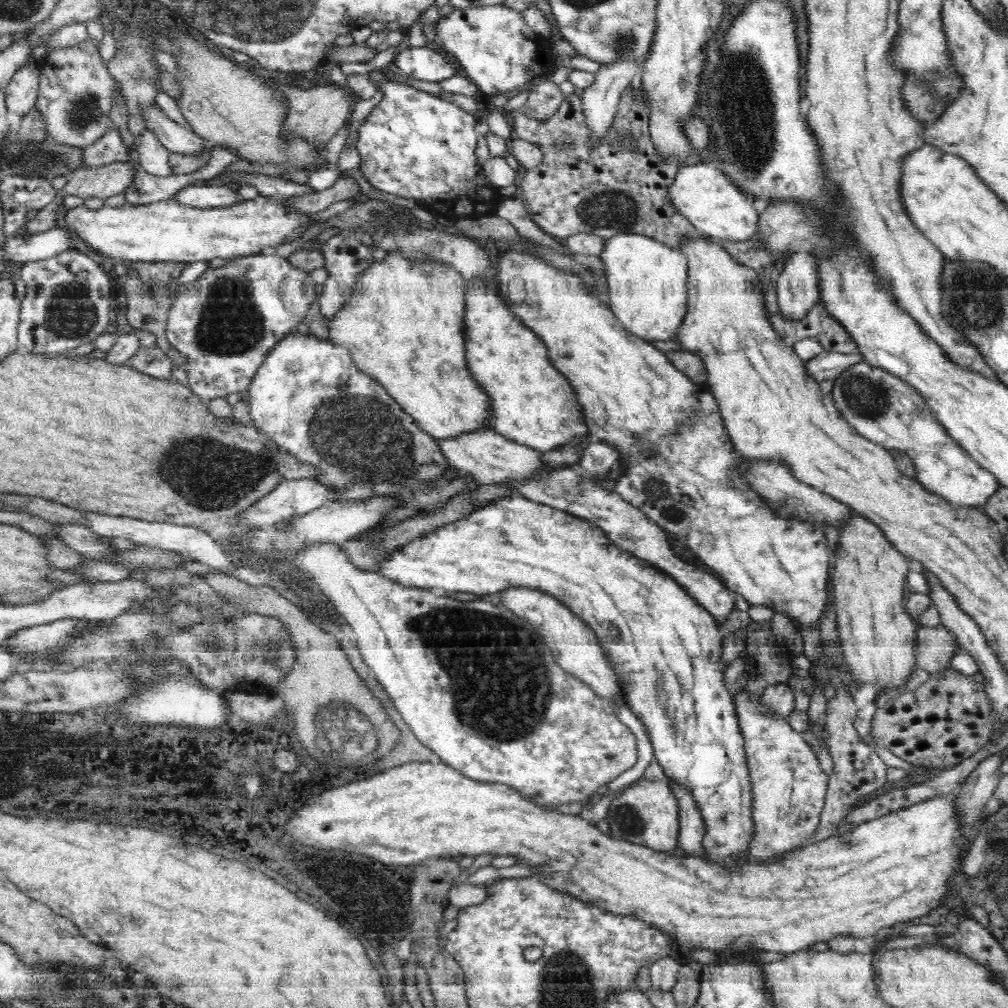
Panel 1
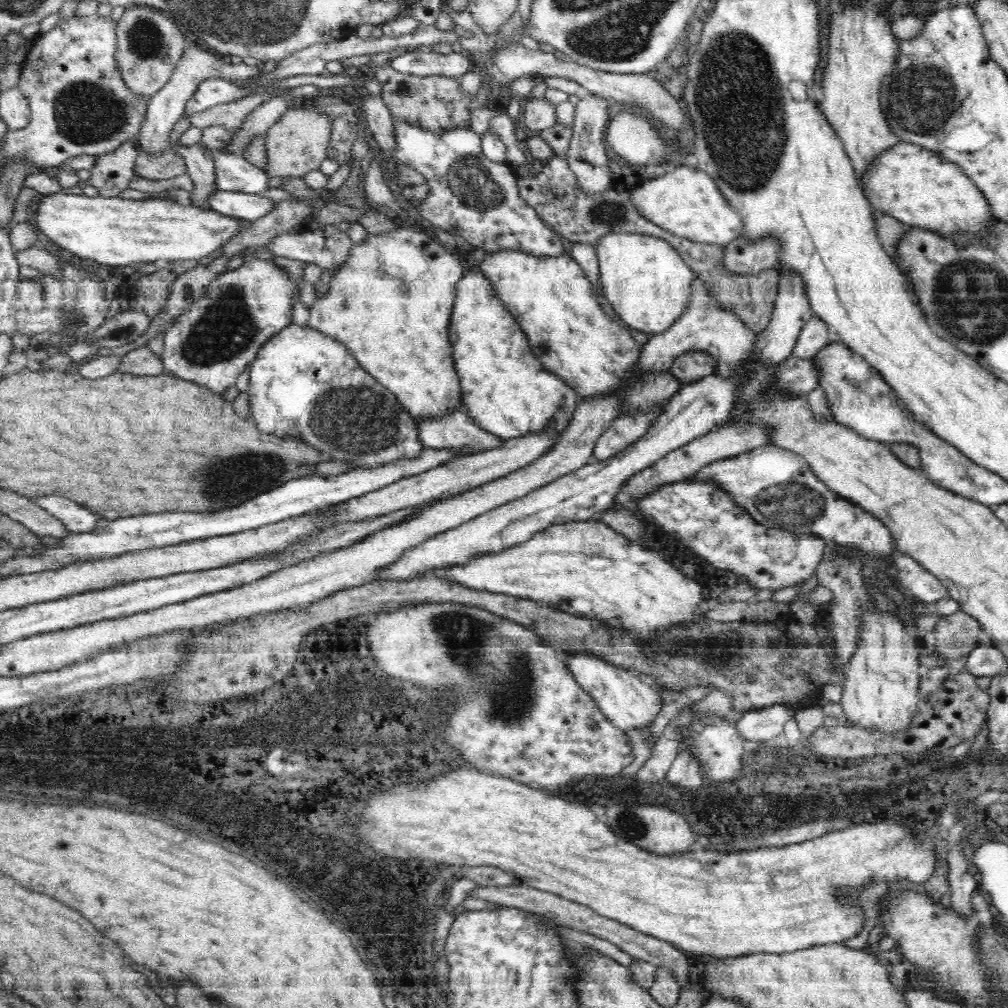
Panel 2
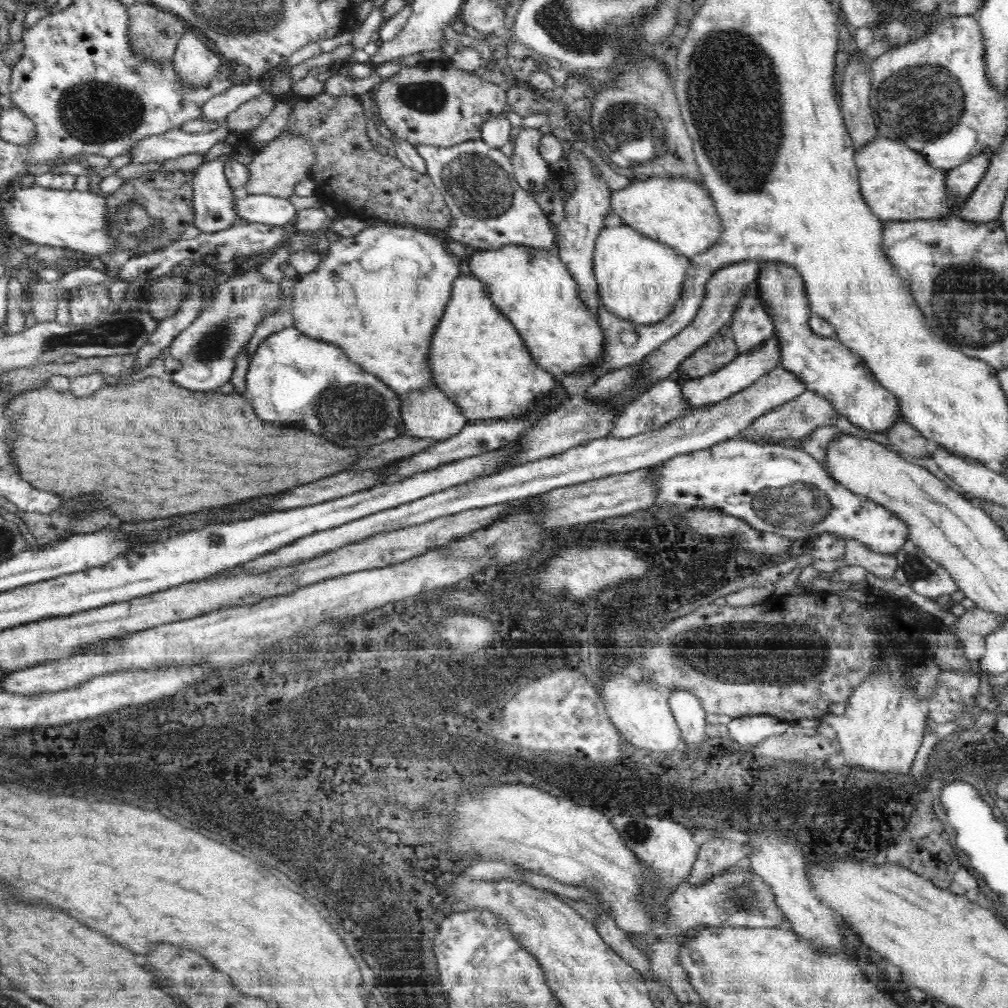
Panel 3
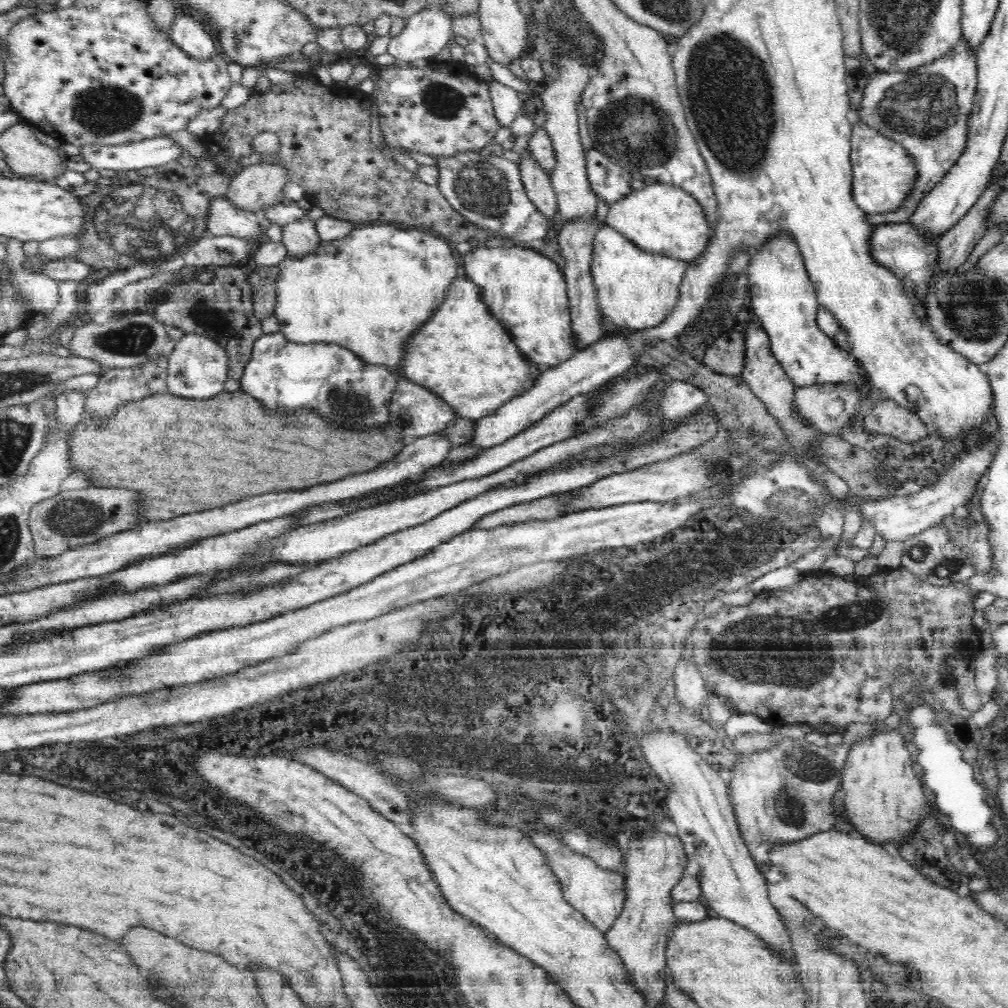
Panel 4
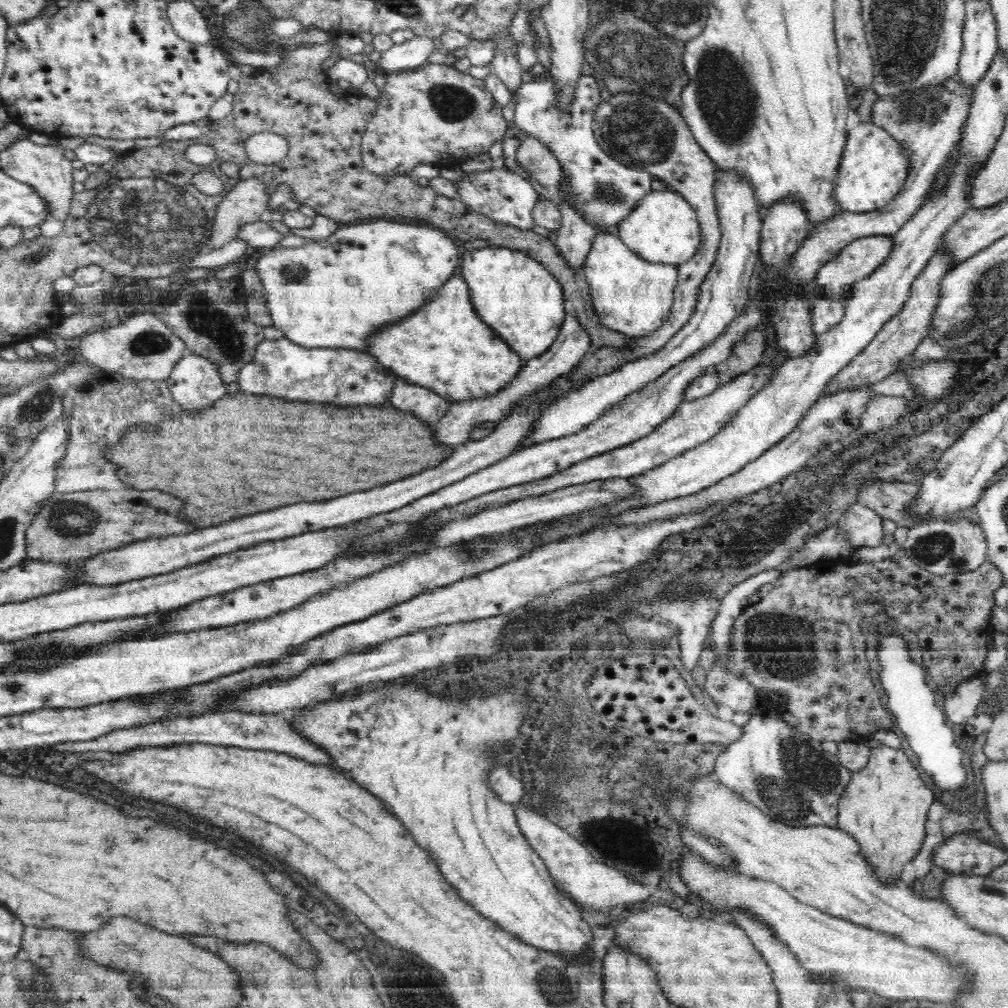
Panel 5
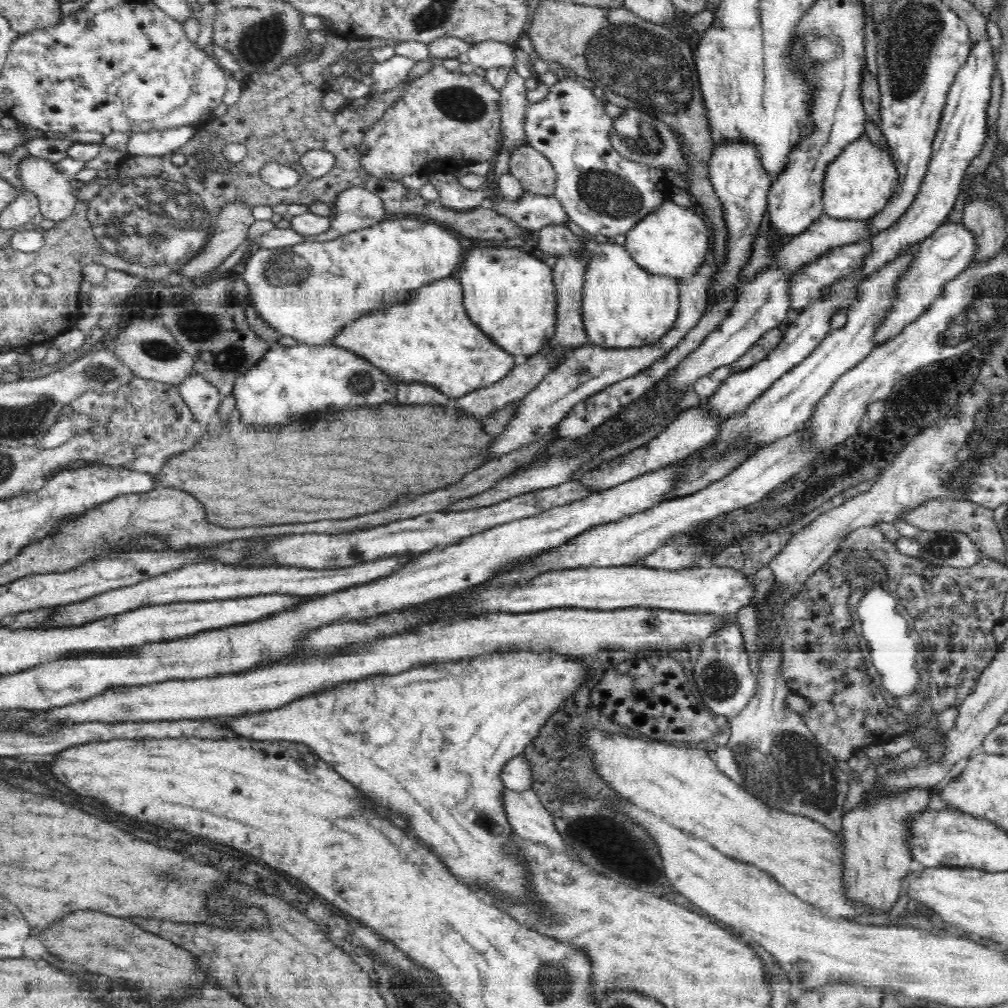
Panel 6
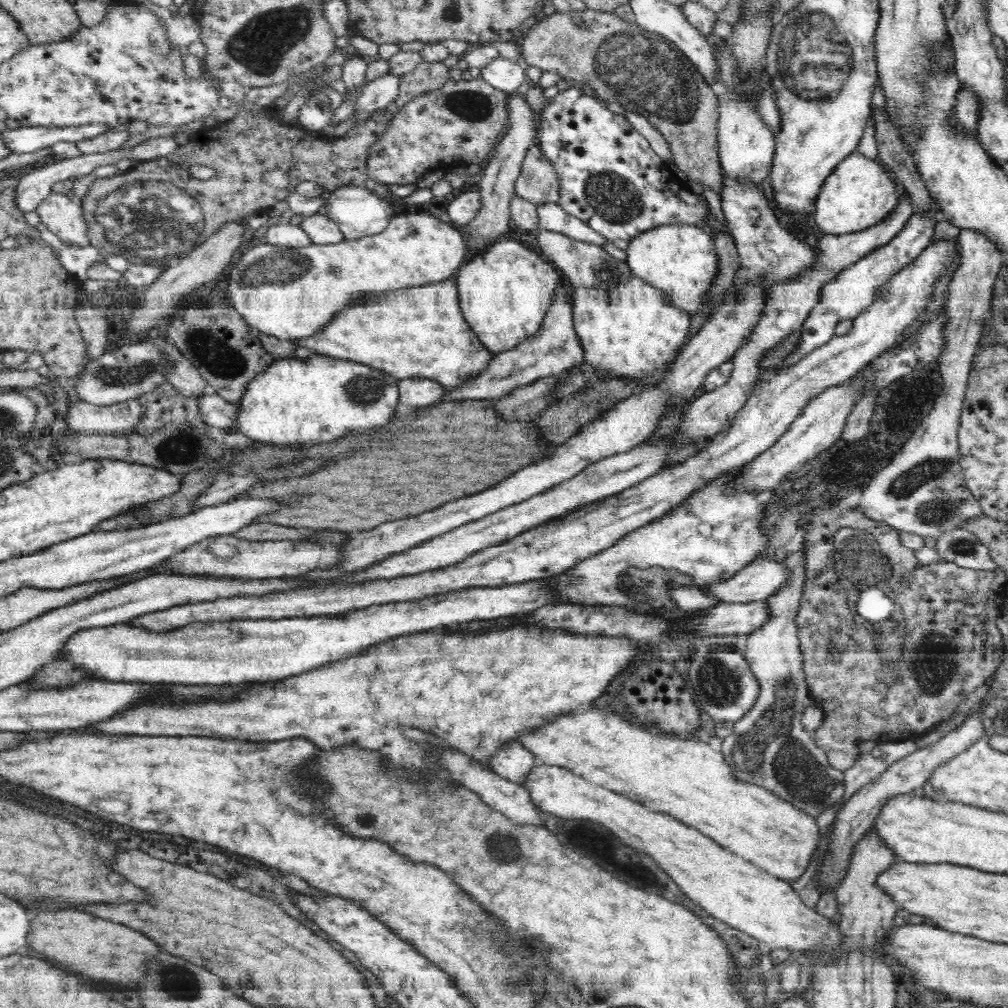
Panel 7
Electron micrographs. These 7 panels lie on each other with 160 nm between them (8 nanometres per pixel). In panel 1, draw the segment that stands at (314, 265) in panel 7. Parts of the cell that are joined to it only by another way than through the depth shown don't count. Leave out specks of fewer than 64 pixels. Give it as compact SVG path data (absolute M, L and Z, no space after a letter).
M402 252L388 254L388 258L384 262L374 260L368 270L361 271L356 276L352 296L348 298L348 303L332 316L332 324L330 324L329 340L345 346L350 351L355 365L379 382L392 395L392 398L395 398L403 411L407 412L424 432L431 434L435 439L456 438L458 434L464 434L465 431L488 429L489 411L492 410L492 405L484 396L484 390L480 390L480 386L476 386L476 382L472 382L472 374L468 374L468 364L464 358L465 286L463 275L451 266L444 266L443 262L435 262L435 259L430 258L420 260L407 258Z

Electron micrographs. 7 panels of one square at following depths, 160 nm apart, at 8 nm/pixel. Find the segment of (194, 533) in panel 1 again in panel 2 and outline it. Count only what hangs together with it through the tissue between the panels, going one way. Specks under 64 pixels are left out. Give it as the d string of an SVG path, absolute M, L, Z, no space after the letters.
M62 495L40 496L40 498L34 498L33 501L64 523L69 533L94 531L100 522L89 508L79 506Z

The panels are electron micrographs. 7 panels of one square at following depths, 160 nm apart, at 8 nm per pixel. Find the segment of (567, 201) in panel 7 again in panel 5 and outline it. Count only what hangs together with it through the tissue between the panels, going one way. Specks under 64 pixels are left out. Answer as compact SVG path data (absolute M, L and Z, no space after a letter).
M594 75L581 76L576 84L574 101L568 109L558 109L558 98L560 91L556 89L556 83L551 77L534 78L531 82L523 83L520 90L515 94L518 104L514 108L515 116L513 121L522 129L529 137L534 137L538 141L542 141L561 165L564 177L568 177L568 201L584 213L584 217L588 219L588 223L592 223L594 227L605 225L620 225L630 214L632 214L635 206L640 204L646 196L653 190L650 187L652 175L642 170L626 167L616 159L608 156L607 151L600 148L595 139L593 125L595 120L595 110L599 109L601 86L596 81Z

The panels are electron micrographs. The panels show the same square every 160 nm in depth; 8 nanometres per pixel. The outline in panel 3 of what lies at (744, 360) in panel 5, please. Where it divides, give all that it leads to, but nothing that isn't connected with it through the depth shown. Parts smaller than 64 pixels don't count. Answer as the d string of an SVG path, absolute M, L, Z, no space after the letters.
M729 333L710 339L680 363L680 370L690 379L697 379L724 368L740 354L735 340Z

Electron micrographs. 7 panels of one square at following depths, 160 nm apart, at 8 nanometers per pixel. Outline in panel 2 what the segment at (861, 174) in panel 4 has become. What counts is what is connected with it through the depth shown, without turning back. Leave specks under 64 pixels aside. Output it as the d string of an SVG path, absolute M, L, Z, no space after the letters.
M900 141L896 143L896 146L882 150L876 157L859 179L862 180L863 193L873 207L875 216L884 213L905 225L938 231L944 238L954 239L956 246L965 246L974 238L980 238L980 234L985 234L989 224L992 223L992 218L995 218L995 214L988 205L988 199L984 197L976 183L964 173L960 166L946 162L938 154L924 147Z

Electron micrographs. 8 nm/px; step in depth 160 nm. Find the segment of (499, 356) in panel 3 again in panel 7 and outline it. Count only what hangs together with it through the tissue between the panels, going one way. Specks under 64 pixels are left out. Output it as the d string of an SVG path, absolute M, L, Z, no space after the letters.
M456 277L442 282L428 283L402 289L364 294L350 307L335 314L321 330L308 338L292 340L294 346L306 346L320 356L342 361L362 362L388 372L395 379L432 378L445 389L452 390L468 382L468 378L480 376L495 354L484 348L480 338L472 332L460 309Z

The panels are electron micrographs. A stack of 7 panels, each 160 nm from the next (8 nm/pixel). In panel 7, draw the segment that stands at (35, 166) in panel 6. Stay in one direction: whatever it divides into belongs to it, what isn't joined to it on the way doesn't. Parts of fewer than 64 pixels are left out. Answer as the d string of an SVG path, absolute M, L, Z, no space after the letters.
M51 192L35 210L41 222L64 243L90 245L87 235L87 219L82 214L81 203L65 194Z

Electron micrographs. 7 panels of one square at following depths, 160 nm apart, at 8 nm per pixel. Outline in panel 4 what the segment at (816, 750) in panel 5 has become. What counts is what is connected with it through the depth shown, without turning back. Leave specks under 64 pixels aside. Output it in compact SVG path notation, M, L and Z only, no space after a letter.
M776 727L773 728L770 735L774 737L774 742L769 744L768 750L753 751L752 754L738 753L738 759L731 767L733 768L733 766L736 765L735 772L729 783L730 798L733 802L738 828L751 857L755 860L757 868L764 866L764 857L760 857L760 851L756 849L760 846L760 844L764 844L764 842L798 842L798 840L802 838L808 838L808 836L812 836L812 834L818 834L818 832L821 832L822 830L830 830L830 828L832 828L832 824L834 824L834 816L832 816L832 810L834 810L834 808L832 808L832 796L834 796L834 794L838 794L838 790L841 790L842 788L841 778L846 757L849 753L848 746L850 746L850 744L843 743L840 745L827 744L825 747L816 746L806 741L804 736L802 736L802 738L784 738L777 733Z

